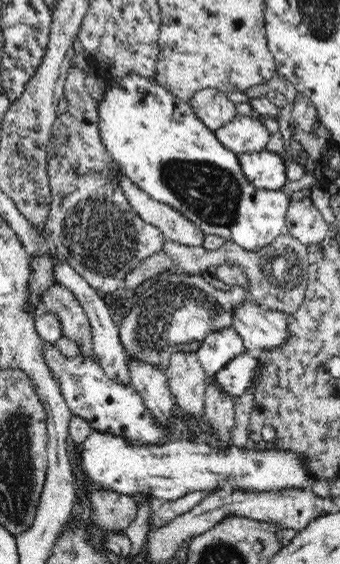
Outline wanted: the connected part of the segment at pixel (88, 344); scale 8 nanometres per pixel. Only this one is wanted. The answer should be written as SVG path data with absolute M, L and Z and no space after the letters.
M56 284L42 292L40 302L41 308L54 313L56 321L60 323L61 337L77 342L80 350L78 356L92 359L100 366L100 357L94 353L94 345L92 345L93 328L74 293Z

